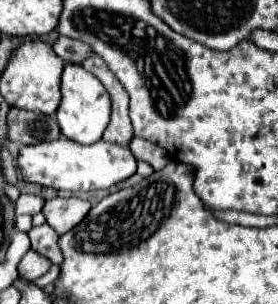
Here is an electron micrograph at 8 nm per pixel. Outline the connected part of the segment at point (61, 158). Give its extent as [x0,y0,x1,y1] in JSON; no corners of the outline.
[17,137,137,191]

